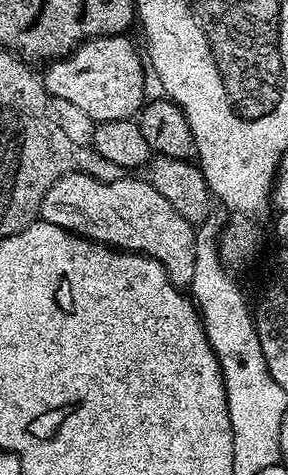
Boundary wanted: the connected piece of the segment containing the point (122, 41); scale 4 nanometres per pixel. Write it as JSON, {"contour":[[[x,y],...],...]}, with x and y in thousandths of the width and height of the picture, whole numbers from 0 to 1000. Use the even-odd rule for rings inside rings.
{"contour":[[[434,74],[396,78],[323,78],[288,88],[233,120],[205,120],[167,131],[160,154],[149,154],[156,194],[174,206],[233,208],[233,217],[260,217],[260,225],[302,234],[326,259],[344,255],[441,255],[472,248],[507,217],[500,200],[497,120],[476,114],[469,97]]]}

